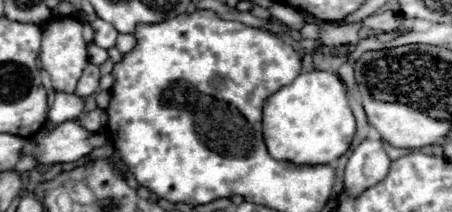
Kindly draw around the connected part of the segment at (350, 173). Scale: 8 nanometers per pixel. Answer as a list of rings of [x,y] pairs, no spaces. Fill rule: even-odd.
[[[366,138],[354,150],[354,154],[346,164],[344,192],[348,192],[350,196],[358,196],[366,188],[384,180],[384,176],[388,174],[388,168],[390,168],[390,158],[384,150],[382,140]]]

